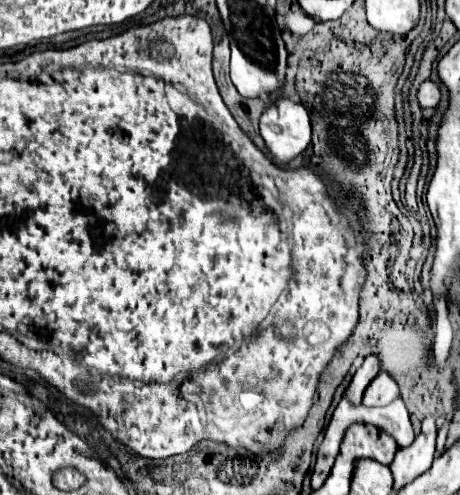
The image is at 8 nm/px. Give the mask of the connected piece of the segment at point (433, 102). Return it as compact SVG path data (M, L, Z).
M424 81L420 87L418 87L418 105L422 109L428 109L428 107L436 107L438 101L440 101L440 87L432 81Z

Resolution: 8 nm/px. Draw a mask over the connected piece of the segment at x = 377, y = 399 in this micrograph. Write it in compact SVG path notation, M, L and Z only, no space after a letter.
M380 371L376 375L376 379L366 387L362 403L366 407L382 407L382 405L392 403L396 397L398 397L398 385L396 385L396 381L388 373Z

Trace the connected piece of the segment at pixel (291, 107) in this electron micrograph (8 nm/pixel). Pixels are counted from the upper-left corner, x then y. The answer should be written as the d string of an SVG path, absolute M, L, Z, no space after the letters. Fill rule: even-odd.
M278 97L260 117L260 135L276 163L286 163L310 145L310 117L300 101Z

